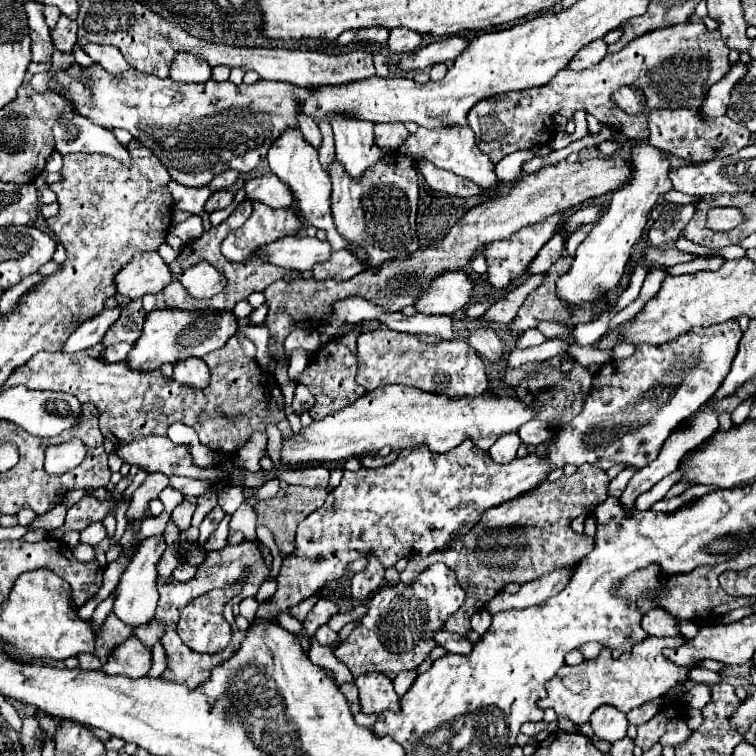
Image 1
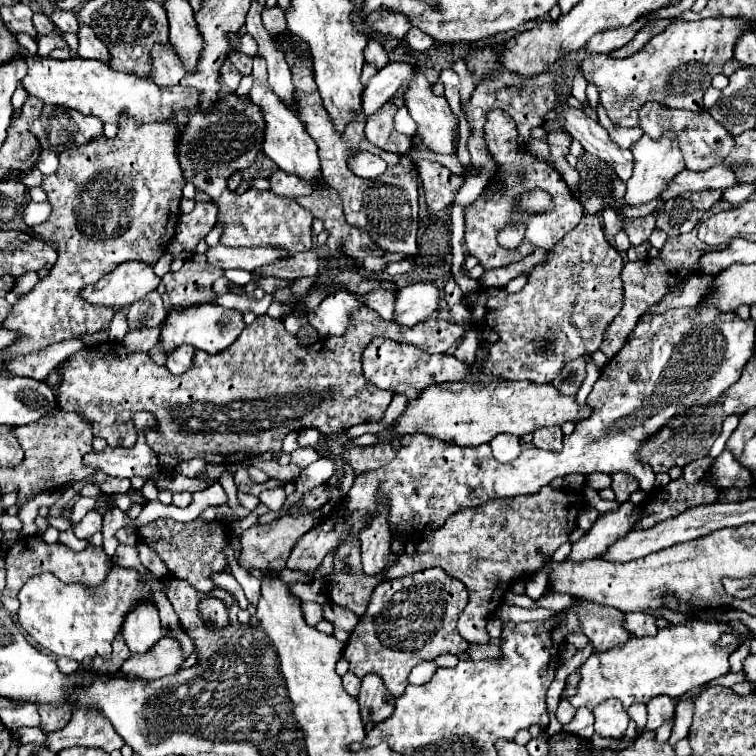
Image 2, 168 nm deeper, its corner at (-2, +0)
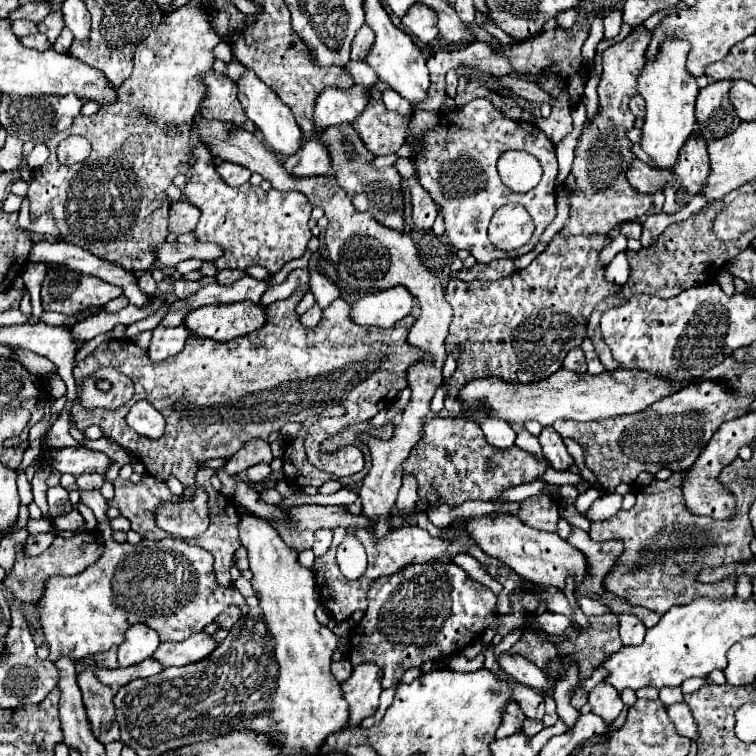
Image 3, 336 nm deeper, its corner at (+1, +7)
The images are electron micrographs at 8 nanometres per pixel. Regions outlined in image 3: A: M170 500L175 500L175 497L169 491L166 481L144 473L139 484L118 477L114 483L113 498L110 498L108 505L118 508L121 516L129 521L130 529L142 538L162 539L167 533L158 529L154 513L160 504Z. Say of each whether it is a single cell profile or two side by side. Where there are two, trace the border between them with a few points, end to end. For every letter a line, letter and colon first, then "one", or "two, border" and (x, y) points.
A: one

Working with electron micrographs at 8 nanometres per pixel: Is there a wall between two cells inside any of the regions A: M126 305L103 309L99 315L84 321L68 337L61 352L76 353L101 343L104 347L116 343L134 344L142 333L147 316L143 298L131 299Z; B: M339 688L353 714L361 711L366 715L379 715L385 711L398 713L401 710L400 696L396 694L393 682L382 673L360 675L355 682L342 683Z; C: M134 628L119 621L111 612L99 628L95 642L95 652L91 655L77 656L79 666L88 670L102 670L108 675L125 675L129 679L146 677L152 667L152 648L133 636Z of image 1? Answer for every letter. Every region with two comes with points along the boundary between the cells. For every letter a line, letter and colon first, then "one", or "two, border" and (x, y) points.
A: two, border (125, 305), (117, 319), (102, 337), (101, 343)
B: two, border (355, 682), (358, 696), (361, 710)
C: two, border (132, 636), (124, 640), (109, 655), (101, 669)

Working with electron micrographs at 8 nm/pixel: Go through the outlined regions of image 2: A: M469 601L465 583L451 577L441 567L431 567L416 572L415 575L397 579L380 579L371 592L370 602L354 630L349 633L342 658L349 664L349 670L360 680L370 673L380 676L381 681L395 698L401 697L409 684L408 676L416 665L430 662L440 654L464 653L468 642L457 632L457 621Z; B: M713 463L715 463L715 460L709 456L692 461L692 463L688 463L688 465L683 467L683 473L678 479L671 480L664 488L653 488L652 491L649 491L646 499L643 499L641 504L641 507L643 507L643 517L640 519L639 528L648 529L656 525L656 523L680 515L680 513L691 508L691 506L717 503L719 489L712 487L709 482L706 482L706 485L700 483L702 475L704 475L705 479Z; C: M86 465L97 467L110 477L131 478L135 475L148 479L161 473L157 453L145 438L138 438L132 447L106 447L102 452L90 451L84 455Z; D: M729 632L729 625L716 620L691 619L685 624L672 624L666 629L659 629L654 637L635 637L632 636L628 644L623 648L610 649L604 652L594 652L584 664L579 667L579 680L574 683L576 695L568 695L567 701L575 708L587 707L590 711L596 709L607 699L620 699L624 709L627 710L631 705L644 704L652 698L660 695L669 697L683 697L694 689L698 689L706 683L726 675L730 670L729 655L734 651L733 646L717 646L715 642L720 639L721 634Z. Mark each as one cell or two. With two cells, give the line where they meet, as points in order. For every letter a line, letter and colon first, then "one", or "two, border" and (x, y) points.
A: one
B: one
C: one
D: one

